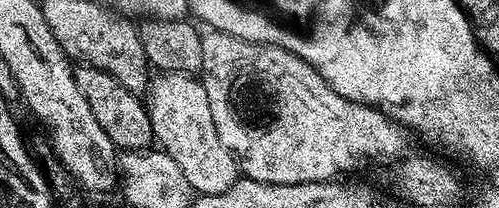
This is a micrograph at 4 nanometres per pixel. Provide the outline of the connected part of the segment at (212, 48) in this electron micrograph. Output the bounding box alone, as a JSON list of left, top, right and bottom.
[199,31,410,184]

